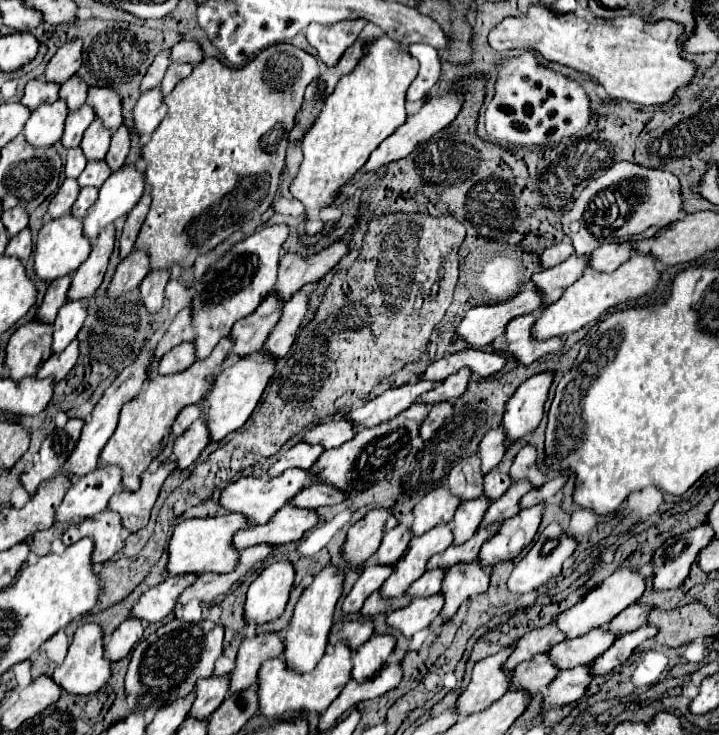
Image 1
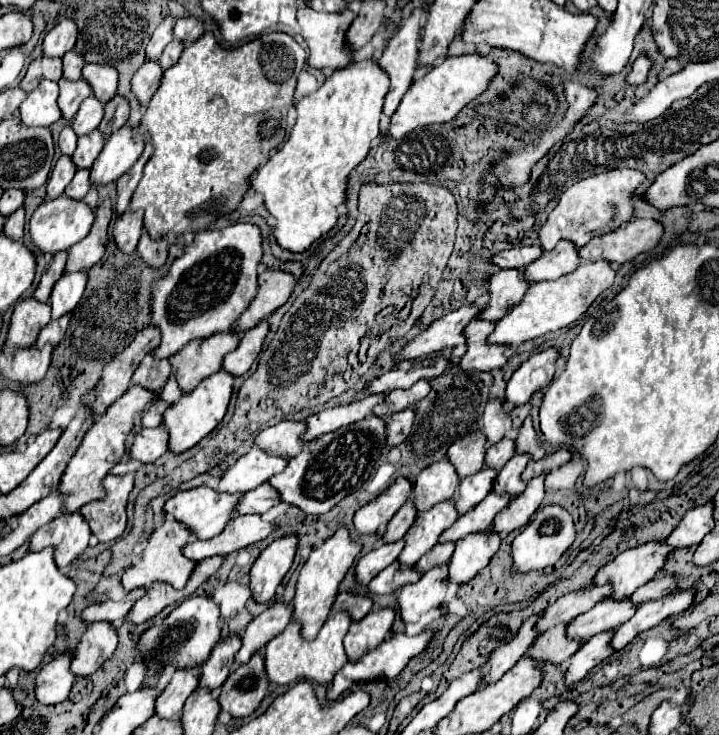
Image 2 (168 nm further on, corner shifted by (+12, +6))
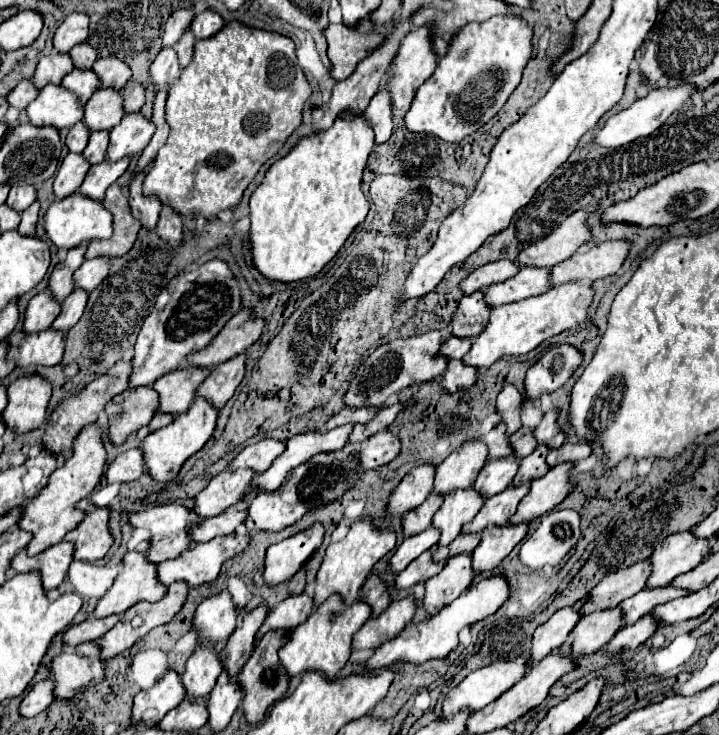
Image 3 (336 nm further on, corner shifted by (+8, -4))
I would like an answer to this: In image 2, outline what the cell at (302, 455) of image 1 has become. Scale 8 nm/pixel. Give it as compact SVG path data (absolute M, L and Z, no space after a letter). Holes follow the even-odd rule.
M252 448L250 452L242 454L236 464L232 464L218 480L216 492L222 494L244 494L254 490L256 486L264 484L270 476L278 474L286 466L286 458L268 456L260 448Z

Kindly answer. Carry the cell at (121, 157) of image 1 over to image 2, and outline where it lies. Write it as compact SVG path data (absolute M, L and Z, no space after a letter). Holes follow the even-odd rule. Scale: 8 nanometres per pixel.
M116 94L112 100L108 100L108 102L104 104L104 110L106 110L106 114L104 114L104 118L102 118L100 126L98 126L98 130L100 130L104 136L112 134L114 130L118 130L120 126L124 126L124 124L128 122L130 104L128 104L128 100L124 100L120 94Z

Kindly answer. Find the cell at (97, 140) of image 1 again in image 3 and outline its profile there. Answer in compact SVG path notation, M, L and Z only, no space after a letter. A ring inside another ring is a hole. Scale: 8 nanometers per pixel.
M98 88L84 106L82 122L90 132L112 130L124 118L122 94L110 88Z

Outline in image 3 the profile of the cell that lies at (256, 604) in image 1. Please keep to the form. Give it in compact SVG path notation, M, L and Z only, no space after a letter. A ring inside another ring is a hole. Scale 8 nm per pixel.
M314 524L304 532L298 532L274 546L266 552L264 562L264 580L270 588L288 582L304 562L314 554L314 550L322 544L324 528L322 524Z

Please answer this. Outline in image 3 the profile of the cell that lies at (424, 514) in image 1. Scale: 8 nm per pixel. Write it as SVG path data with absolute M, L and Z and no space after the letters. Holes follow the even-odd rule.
M470 440L462 448L454 450L438 468L434 480L434 494L446 496L454 490L472 488L480 468L486 464L486 446L482 442Z

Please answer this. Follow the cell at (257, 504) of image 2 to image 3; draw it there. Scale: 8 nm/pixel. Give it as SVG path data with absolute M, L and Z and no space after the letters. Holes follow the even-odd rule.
M240 502L228 508L228 512L222 512L220 516L214 516L214 518L206 518L204 524L200 524L198 528L192 528L192 540L196 544L196 542L208 542L216 536L234 534L236 530L242 528L246 518L248 518L248 502Z

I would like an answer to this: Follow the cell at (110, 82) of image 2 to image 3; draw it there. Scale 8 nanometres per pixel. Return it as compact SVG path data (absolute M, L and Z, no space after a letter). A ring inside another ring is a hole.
M114 56L110 58L100 58L96 60L96 64L92 66L92 70L96 72L98 80L100 80L100 88L114 88L114 90L122 90L124 84L130 80L132 72L126 68L126 64L122 60L116 60Z

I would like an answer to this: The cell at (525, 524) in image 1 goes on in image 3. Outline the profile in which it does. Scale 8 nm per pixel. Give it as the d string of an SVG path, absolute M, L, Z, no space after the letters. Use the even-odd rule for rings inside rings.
M560 464L548 470L546 476L532 482L530 492L520 502L520 508L512 516L510 524L530 524L538 516L548 514L556 504L560 504L572 490L568 484L568 470L572 464Z

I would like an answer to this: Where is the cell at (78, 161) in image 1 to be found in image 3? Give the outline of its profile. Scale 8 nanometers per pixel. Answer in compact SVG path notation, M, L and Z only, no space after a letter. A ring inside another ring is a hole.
M76 122L66 136L66 148L74 154L82 154L82 150L88 144L88 136L90 136L90 132L88 132L88 128L84 128L84 122Z

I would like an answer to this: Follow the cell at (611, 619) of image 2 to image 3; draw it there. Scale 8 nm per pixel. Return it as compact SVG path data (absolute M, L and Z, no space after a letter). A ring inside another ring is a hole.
M664 586L664 588L654 588L648 590L644 588L642 592L638 592L636 596L620 602L620 610L622 610L622 622L624 626L632 626L634 622L638 622L642 616L650 614L656 606L670 602L678 596L684 596L684 590L680 588L672 588L672 586Z

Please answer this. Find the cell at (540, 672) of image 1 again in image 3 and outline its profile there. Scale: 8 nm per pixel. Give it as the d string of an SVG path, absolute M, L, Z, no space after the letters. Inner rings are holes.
M610 608L584 616L572 630L572 658L582 658L598 652L622 626L620 608Z

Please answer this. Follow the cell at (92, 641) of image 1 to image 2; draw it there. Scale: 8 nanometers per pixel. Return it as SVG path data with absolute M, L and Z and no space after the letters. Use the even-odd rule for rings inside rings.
M60 654L44 664L34 682L34 694L40 704L58 704L68 698L76 676L70 672L70 654Z

